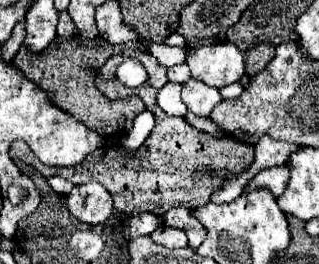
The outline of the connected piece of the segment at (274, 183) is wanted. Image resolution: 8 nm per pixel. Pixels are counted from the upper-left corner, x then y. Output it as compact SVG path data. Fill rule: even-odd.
M278 165L278 167L272 167L272 169L266 169L266 171L262 171L264 173L264 183L260 183L258 179L254 179L248 187L246 187L246 191L250 191L250 189L258 189L258 187L266 187L266 189L270 189L276 197L286 189L286 185L288 185L288 177L290 177L290 169L286 167L286 165Z

